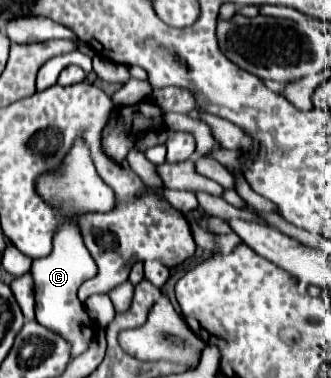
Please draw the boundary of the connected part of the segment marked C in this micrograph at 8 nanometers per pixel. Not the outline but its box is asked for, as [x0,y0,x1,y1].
[31,222,97,360]

